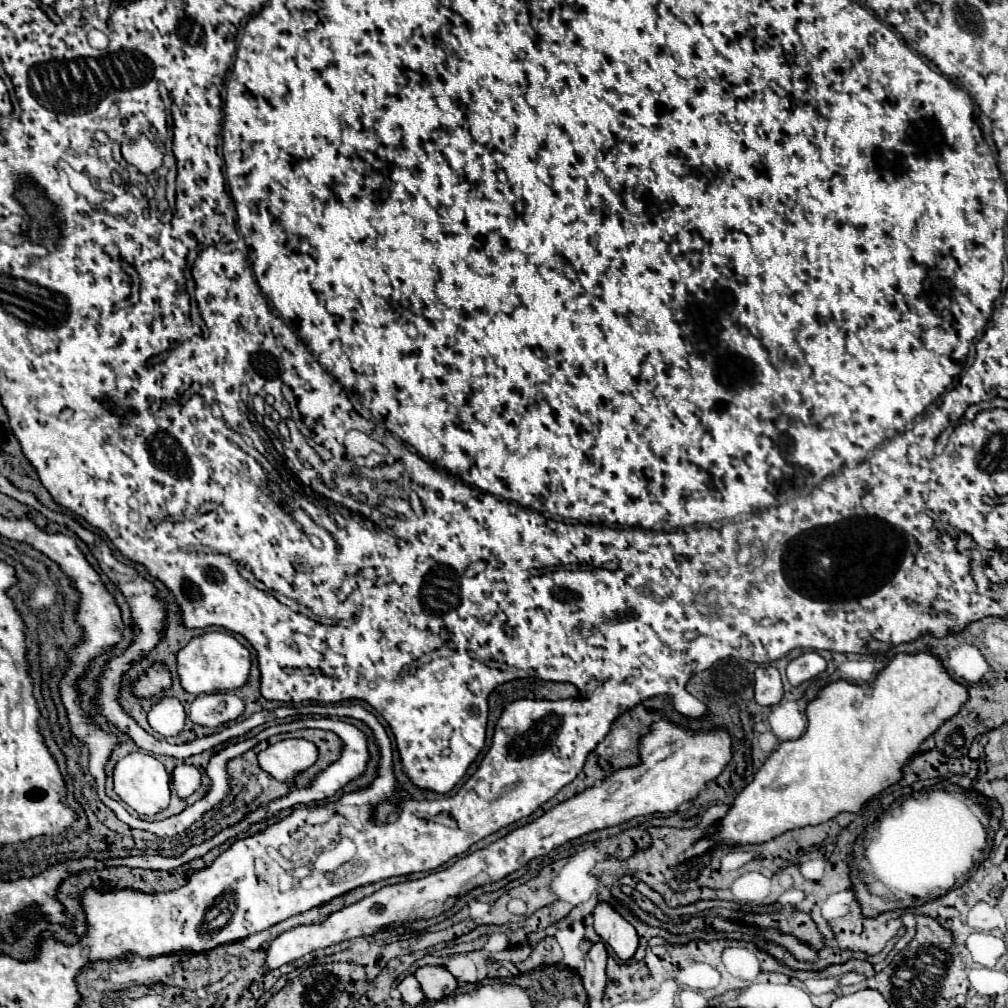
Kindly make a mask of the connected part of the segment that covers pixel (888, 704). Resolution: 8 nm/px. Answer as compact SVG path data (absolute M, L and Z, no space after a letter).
M921 651L917 655L895 655L891 663L875 677L875 683L871 681L865 685L851 685L849 681L841 679L827 685L825 689L821 689L819 697L807 705L807 731L799 739L783 741L779 749L771 753L771 757L755 773L753 781L737 795L715 831L707 835L715 839L715 843L705 855L687 859L679 867L677 879L697 879L701 869L709 863L717 849L759 845L783 835L785 831L825 823L843 811L857 813L873 795L881 793L885 787L901 779L903 765L909 763L909 759L917 753L919 745L927 737L931 737L947 719L951 719L963 707L965 699L967 689L955 683L941 661L927 651Z

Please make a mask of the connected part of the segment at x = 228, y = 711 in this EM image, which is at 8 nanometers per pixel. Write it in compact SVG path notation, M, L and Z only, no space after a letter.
M217 692L199 695L189 709L189 719L199 727L221 727L237 719L245 711L244 702L237 695Z

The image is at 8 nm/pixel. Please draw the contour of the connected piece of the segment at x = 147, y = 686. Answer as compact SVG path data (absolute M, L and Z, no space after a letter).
M153 665L147 675L143 675L139 679L139 683L135 685L135 693L145 699L145 697L151 697L163 689L169 689L171 687L171 675L167 671L165 665Z

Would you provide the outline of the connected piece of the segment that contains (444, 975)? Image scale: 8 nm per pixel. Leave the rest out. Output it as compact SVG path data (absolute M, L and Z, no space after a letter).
M419 967L415 977L421 983L423 993L431 1001L439 1001L443 997L449 997L459 987L457 979L443 967Z

